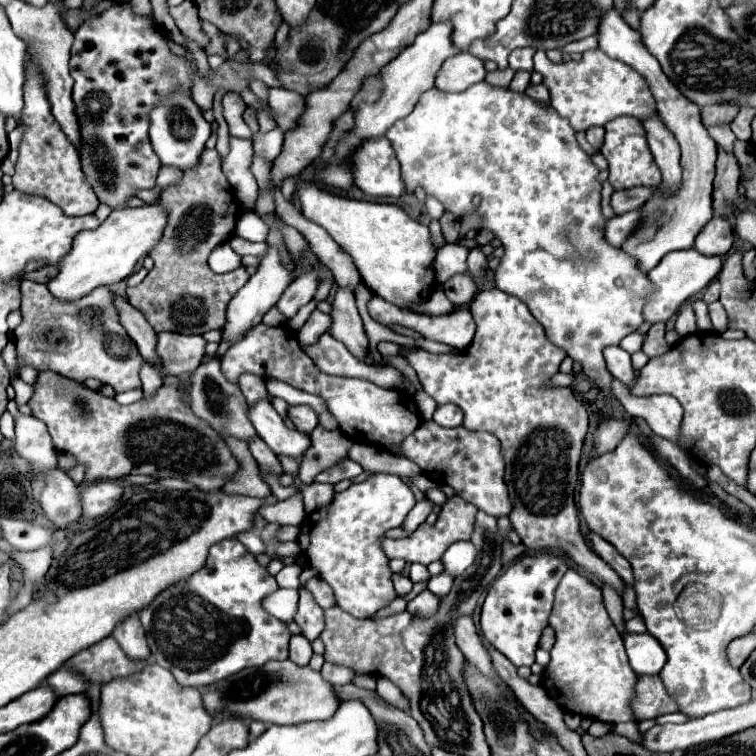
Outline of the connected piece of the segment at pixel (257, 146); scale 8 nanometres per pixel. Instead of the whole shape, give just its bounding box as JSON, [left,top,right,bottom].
[254,126,284,164]

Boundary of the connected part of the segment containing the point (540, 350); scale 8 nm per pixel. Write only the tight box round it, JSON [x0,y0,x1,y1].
[406,288,624,594]

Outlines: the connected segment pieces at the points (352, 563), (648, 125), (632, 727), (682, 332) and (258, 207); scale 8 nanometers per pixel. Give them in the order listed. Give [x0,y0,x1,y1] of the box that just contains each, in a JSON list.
[[298,474,414,618],[642,112,680,188],[614,724,644,742],[675,303,697,338],[254,190,276,216]]

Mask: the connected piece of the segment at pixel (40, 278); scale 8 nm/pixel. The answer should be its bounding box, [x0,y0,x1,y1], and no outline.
[23,266,58,284]

